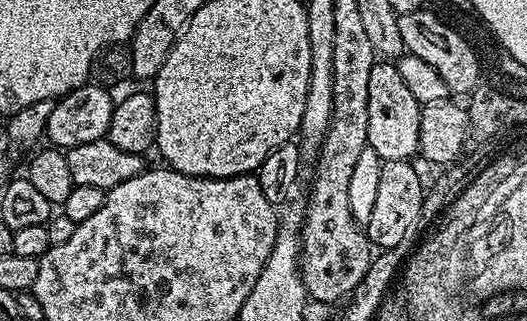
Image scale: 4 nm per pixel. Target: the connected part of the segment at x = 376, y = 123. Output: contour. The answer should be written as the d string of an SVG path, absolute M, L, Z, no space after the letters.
M390 60L375 61L368 75L368 136L366 144L382 157L383 162L410 160L419 153L421 116L423 107L412 96L404 76Z

